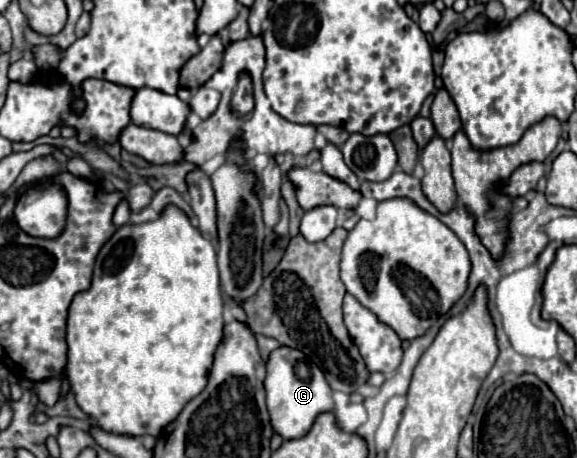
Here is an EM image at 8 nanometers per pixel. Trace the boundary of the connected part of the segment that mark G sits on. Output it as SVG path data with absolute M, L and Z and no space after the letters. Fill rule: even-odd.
M278 347L276 351L270 353L266 371L268 371L266 381L264 381L266 405L268 405L272 427L282 439L290 441L290 439L304 437L312 429L318 415L334 411L332 389L330 389L330 385L326 385L324 373L316 365L306 363L304 355L300 351ZM300 363L306 365L308 373L300 371Z

